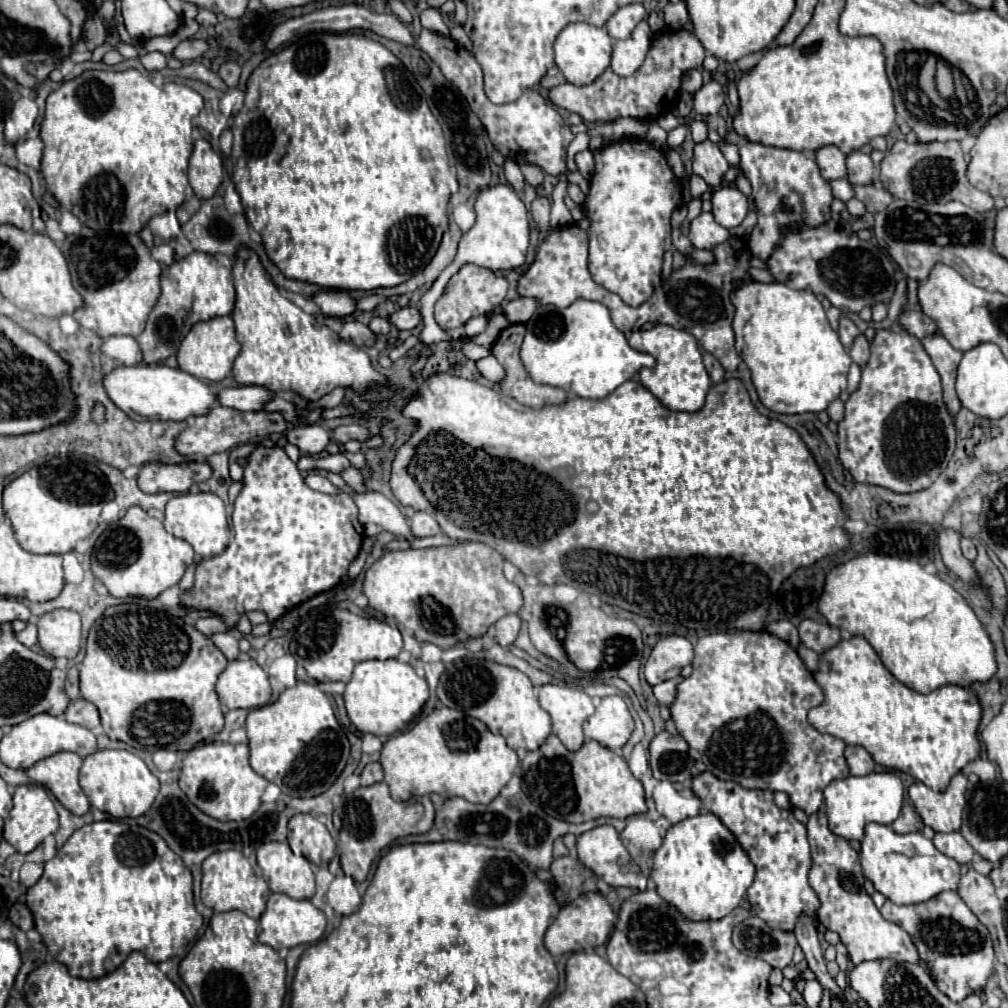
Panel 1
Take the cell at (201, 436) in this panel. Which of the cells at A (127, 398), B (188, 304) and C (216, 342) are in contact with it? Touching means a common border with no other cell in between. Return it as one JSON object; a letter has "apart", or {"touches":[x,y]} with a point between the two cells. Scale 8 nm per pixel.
{"A":{"touches":[204,413]},"B":"apart","C":"apart"}

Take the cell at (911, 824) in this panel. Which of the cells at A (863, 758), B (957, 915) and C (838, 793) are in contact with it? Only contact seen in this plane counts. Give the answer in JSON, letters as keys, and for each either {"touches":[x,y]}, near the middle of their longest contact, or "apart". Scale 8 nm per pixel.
{"A":"apart","B":"apart","C":{"touches":[899,813]}}

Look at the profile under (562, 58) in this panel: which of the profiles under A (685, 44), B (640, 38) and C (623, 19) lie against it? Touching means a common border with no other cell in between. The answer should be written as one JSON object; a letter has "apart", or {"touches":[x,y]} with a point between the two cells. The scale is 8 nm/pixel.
{"A":{"touches":[587,83]},"B":{"touches":[611,53]},"C":{"touches":[607,33]}}

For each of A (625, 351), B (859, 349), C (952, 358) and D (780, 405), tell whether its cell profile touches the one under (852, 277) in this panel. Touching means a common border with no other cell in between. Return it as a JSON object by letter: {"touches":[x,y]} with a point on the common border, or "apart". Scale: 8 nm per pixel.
{"A":"apart","B":"apart","C":"apart","D":{"touches":[798,289]}}

